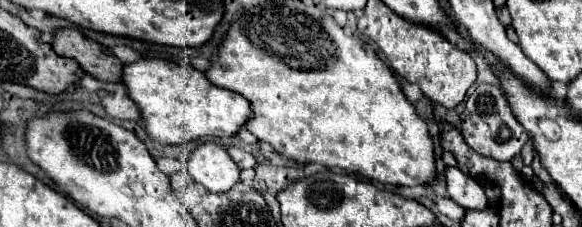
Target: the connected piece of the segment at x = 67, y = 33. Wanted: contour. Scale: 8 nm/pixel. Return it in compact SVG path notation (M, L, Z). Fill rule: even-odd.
M60 29L54 35L54 51L62 57L70 57L92 77L106 83L122 83L124 63L100 43L86 39L76 29Z

